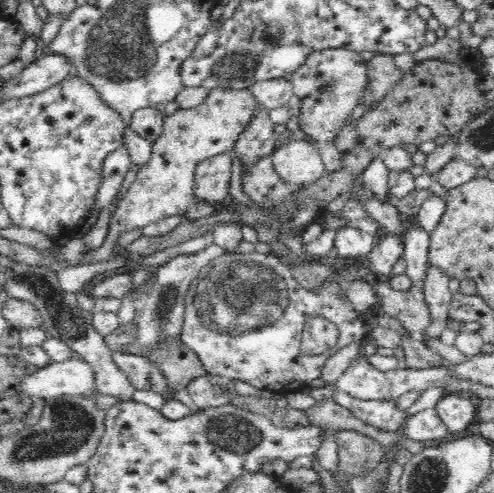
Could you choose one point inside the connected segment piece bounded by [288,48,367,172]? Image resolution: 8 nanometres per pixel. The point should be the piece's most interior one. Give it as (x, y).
(329, 84)

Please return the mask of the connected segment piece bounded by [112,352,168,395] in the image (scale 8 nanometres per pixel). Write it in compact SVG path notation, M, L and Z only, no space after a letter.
M120 352L112 353L112 359L135 389L152 390L162 395L168 388L163 374L148 359Z

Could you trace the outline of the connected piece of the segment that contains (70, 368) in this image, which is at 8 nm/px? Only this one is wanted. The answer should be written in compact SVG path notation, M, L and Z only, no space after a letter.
M77 357L48 364L23 379L20 393L52 399L66 396L94 396L97 394L96 373L87 363Z

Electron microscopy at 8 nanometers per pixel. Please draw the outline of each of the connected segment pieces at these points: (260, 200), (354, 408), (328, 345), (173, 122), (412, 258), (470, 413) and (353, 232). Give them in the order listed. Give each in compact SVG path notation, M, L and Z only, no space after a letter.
M266 155L257 158L251 165L243 165L242 192L256 202L261 208L278 206L300 187L288 186L273 169L271 157Z
M335 389L334 401L348 409L356 418L370 423L378 430L394 432L404 423L404 410L398 410L394 400L362 400Z
M308 318L303 326L300 350L305 356L319 356L332 349L339 340L339 330L330 319Z
M249 88L242 90L214 89L209 90L204 102L198 106L189 109L179 108L167 114L163 120L162 134L156 142L153 142L150 160L138 167L136 180L130 185L128 192L124 194L124 198L116 201L111 206L112 217L110 222L108 222L110 234L106 236L106 243L100 248L96 248L96 250L88 249L88 252L84 252L84 256L80 258L80 263L82 265L90 265L110 260L114 254L113 248L116 240L118 241L124 232L145 228L152 222L158 222L158 220L174 216L174 214L184 216L186 210L194 203L193 178L196 165L201 160L233 150L236 139L239 137L241 130L244 130L247 122L252 118L253 110L257 106L258 102Z
M416 226L416 228L410 228L404 232L405 252L403 258L407 263L405 274L414 280L412 293L420 298L424 294L430 240L431 234L422 226Z
M448 393L436 403L438 416L448 427L448 432L460 432L476 420L477 400L466 394Z
M352 227L342 228L336 234L333 254L340 261L368 259L377 242L378 237L368 234L368 232L363 233Z

